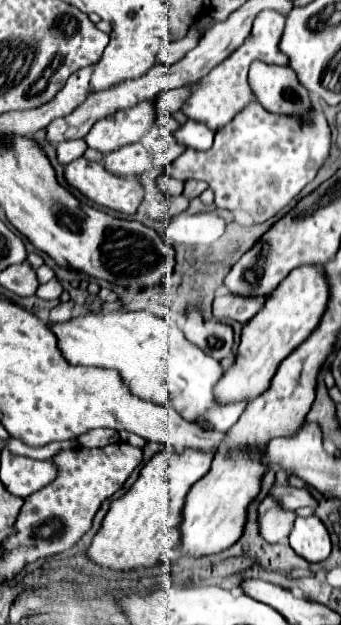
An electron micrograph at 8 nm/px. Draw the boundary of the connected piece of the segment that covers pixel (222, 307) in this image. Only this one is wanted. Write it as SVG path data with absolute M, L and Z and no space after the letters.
M224 294L214 298L212 314L216 320L236 320L246 324L264 304L264 298L242 298L234 294Z

